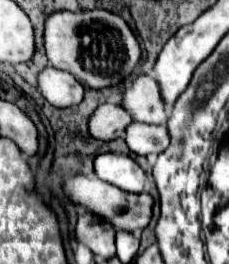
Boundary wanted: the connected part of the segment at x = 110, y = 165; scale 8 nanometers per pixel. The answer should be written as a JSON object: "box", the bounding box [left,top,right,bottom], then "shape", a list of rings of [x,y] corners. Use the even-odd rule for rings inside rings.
{"box":[95,152,145,192],"shape":[[[105,152],[95,158],[95,174],[125,192],[143,192],[145,174],[135,160],[125,154]]]}

